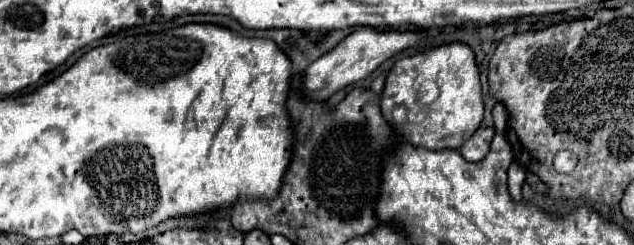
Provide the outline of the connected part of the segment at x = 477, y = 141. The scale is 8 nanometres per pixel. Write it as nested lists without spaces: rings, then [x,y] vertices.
[[[478,128],[474,136],[460,148],[460,154],[468,162],[480,162],[490,152],[490,142],[494,136],[494,128]]]

